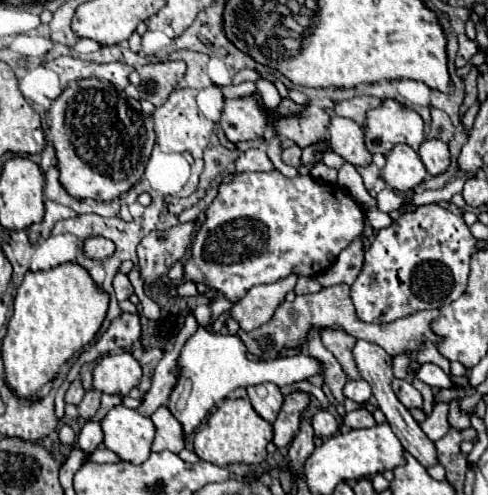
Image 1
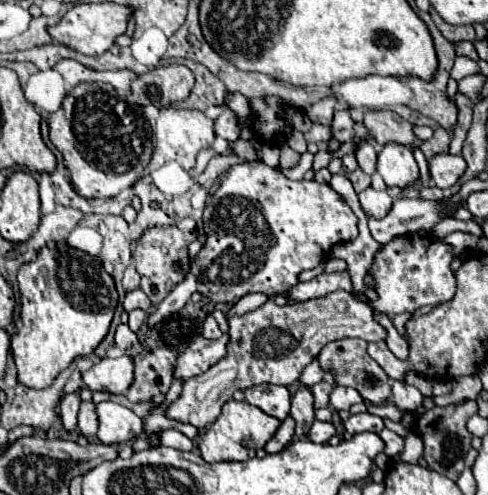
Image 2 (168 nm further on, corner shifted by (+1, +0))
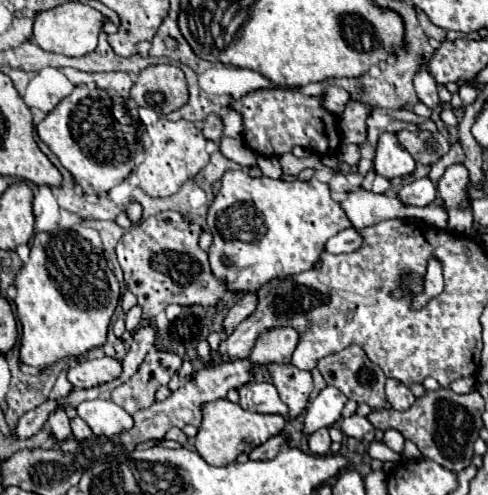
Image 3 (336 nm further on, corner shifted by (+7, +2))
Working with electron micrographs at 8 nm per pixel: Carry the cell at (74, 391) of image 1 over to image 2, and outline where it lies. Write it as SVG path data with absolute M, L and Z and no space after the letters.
M70 393L60 401L60 419L62 419L62 425L68 433L78 433L78 425L76 425L78 407L80 407L78 393Z

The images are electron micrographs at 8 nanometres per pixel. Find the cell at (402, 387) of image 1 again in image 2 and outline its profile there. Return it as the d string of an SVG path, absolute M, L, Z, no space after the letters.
M392 381L392 403L404 411L414 411L422 405L424 397L416 387L410 387L404 381Z

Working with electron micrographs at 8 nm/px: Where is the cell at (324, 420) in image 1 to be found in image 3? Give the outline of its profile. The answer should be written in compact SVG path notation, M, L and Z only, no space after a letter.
M322 427L318 431L314 431L310 437L308 437L308 447L314 455L326 455L330 451L330 435L328 435L328 429Z

